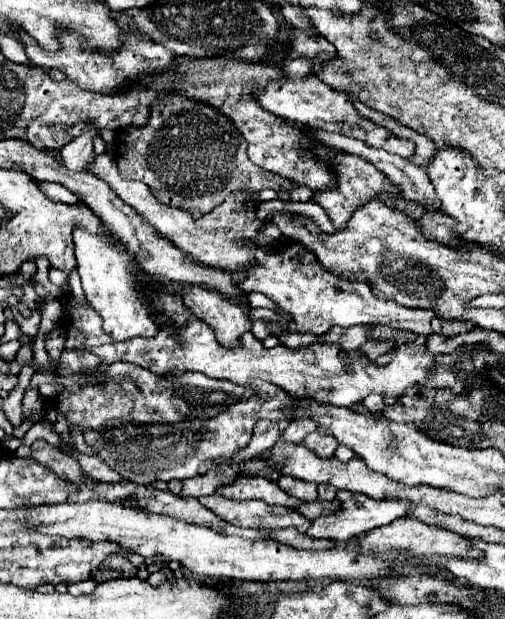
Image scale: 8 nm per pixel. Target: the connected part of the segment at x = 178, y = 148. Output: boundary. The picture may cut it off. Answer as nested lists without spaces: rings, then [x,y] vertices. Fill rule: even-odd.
[[[171,92],[157,98],[151,104],[147,126],[131,126],[131,136],[117,136],[115,146],[115,162],[119,166],[119,172],[127,180],[141,180],[149,186],[151,194],[155,194],[159,202],[187,210],[193,218],[209,214],[235,190],[259,192],[263,188],[277,190],[279,186],[281,190],[291,192],[293,188],[293,182],[275,176],[261,166],[255,166],[247,158],[247,140],[243,138],[243,134],[239,134],[237,126],[225,114],[219,114],[219,110],[215,110],[213,106],[207,106],[205,102],[199,102],[197,98],[191,98],[187,94]]]

